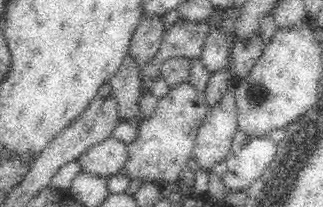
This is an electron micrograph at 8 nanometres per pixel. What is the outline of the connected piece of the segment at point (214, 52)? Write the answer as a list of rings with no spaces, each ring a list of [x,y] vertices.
[[[235,18],[227,20],[227,26],[221,30],[210,29],[209,36],[205,40],[205,44],[199,53],[199,58],[203,62],[203,70],[207,74],[215,74],[222,70],[226,63],[226,34],[234,30],[232,22]]]

